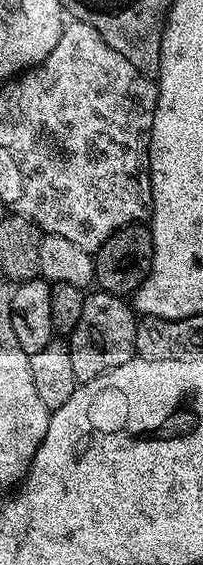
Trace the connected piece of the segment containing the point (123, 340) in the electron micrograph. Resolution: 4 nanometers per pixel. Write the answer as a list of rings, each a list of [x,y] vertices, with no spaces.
[[[96,289],[94,293],[88,293],[84,297],[81,320],[77,320],[77,328],[73,328],[73,332],[69,335],[73,376],[79,384],[93,380],[113,368],[121,368],[121,364],[136,357],[136,311],[130,305],[127,307],[123,303],[126,301],[120,295],[107,294],[101,289]]]

